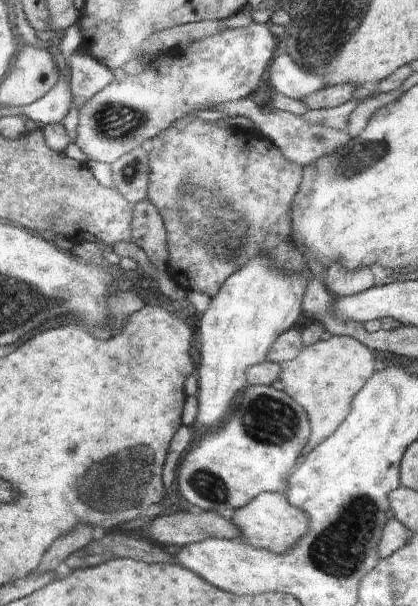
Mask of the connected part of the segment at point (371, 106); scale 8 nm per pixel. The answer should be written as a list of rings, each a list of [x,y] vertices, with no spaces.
[[[402,90],[390,91],[389,93],[377,93],[375,96],[370,96],[364,99],[350,114],[348,118],[348,126],[346,126],[345,133],[350,138],[357,137],[364,127],[368,124],[370,116],[379,108],[394,102],[402,94]]]

